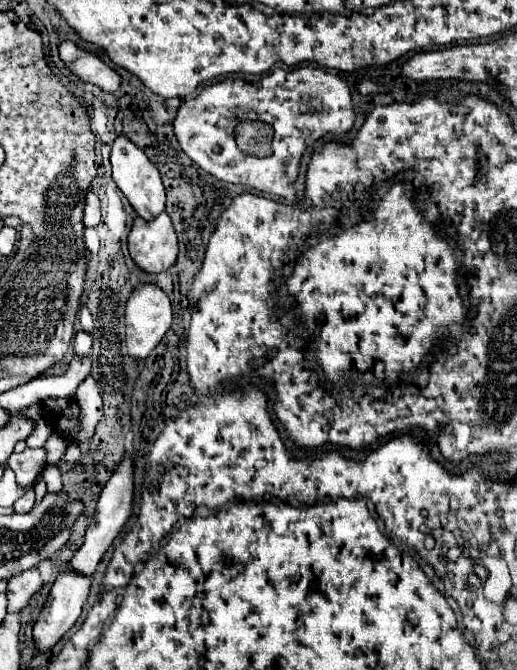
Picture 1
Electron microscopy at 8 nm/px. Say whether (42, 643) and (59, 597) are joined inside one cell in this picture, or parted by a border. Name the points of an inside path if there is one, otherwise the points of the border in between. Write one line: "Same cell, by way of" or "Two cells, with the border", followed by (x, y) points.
Same cell, by way of (49, 630)

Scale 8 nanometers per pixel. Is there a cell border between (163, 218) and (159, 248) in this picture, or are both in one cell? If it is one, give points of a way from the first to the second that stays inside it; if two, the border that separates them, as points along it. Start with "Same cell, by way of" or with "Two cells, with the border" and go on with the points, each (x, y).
Same cell, by way of (163, 233)

